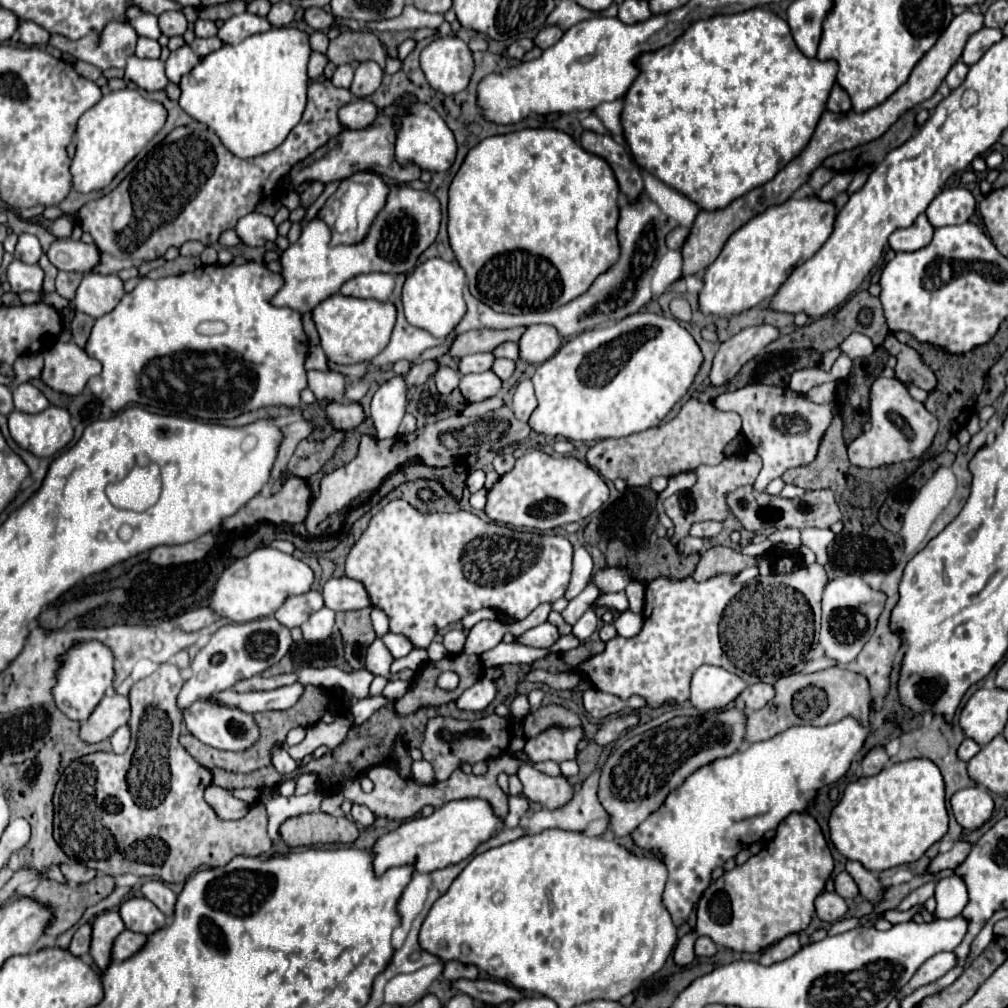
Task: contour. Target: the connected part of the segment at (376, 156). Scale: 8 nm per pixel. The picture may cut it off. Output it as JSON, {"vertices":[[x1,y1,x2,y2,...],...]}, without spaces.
{"vertices":[[377,116,375,122,369,128,363,130,349,130,345,128,339,136,331,138,325,146,321,146,317,152,313,152,311,156,307,156,305,160,301,160,285,178,283,186,285,188,297,188,303,180,307,182,337,182,337,180,345,180,349,176,353,176,355,172,361,170,369,170,369,172,377,172,385,178,391,180,391,184,405,184,405,182,413,182,421,176,421,168,417,168,417,164,397,164,397,158,393,156,393,144,397,140,397,122,393,116]]}

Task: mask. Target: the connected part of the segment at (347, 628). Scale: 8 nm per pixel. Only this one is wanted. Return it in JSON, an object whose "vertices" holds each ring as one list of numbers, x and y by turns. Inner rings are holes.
{"vertices":[[371,606,351,612,337,612,337,626,345,644,345,660,353,670,365,668,365,652,375,640,375,630,371,626]]}

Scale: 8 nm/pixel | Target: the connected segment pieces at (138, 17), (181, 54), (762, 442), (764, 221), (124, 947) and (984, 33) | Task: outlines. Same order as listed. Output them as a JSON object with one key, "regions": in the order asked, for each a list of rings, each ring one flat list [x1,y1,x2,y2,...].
{"regions":[[[129,8,129,10,127,10,127,20,129,20,129,24,137,30,139,36,153,38,153,40,157,40,157,38,161,36,157,16,153,16,153,14,145,14,145,12,141,12,139,8]],[[187,44,181,46,179,50,171,52,169,58,167,58,167,62,165,62,167,78,169,78,173,84,179,84,181,76,187,74,193,66,197,66,199,60,201,60,201,58,199,58,199,56,197,56,197,54,187,46]],[[751,384,735,392,725,392,713,400,713,406,723,412,733,410,743,418,741,432,745,448,757,452,763,458,763,470,759,472,753,484,757,492,765,492,767,484,773,478,779,478,787,468,813,462,825,430,833,422,833,410,835,410,835,402,815,404,809,402,803,394,797,394,789,388,765,386,765,384]],[[817,196,789,198,787,202,757,214,727,240,717,260,705,270,705,286,699,294,701,312,725,316,751,308,773,296,791,270,811,258,825,244,835,228,835,218,835,204]],[[123,930,117,940,113,942,113,948,111,948,111,960,113,962,121,962,121,960,127,960,129,956,133,956,143,944,145,944,145,934,137,934,137,932,131,932,131,930]],[[981,28,979,32,975,32,971,38,969,38,969,42,967,42,967,46,965,46,965,50,963,50,963,56,961,56,961,60,967,64,967,66,971,66,971,64,975,64,993,44,997,44,999,40,1003,38,1003,32,999,30,999,28]]]}

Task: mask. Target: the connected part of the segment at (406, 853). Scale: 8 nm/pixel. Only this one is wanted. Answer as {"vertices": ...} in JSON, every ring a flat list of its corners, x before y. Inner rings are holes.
{"vertices":[[469,798,447,802,437,808,429,818,415,818,401,824,397,830,383,834,371,848,373,852,373,872,375,876,385,874,393,866,415,866,417,874,431,874,433,870,459,864,471,856,479,842,489,840,503,828,503,820,493,814,485,800]]}

